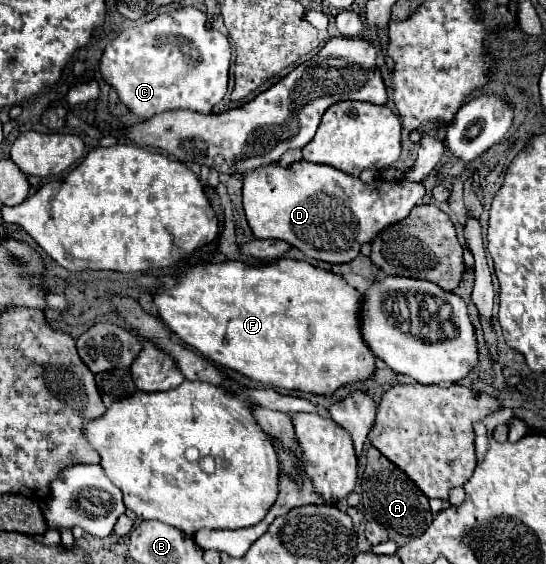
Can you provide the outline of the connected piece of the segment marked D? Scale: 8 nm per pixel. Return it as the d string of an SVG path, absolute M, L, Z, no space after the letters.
M305 160L289 168L263 166L245 174L243 180L243 208L255 238L283 240L305 256L331 264L345 264L357 258L365 242L409 216L423 198L423 184L407 180L363 184L359 178L333 166L309 164Z

